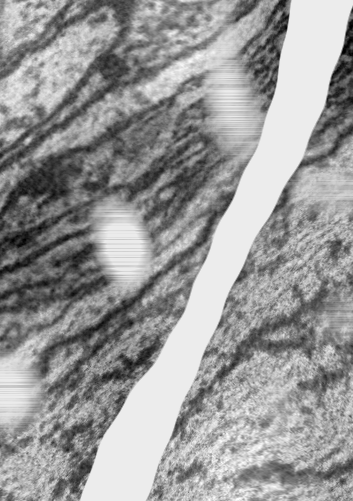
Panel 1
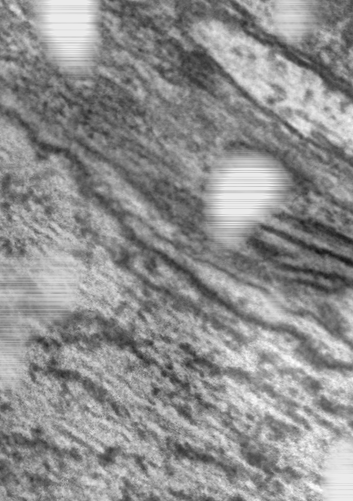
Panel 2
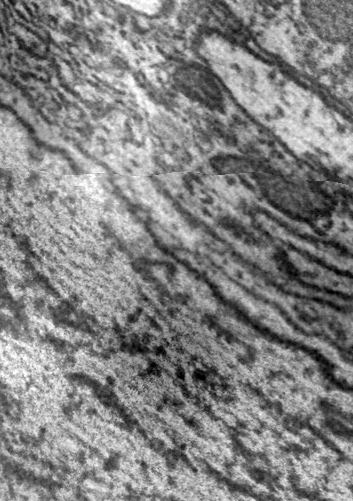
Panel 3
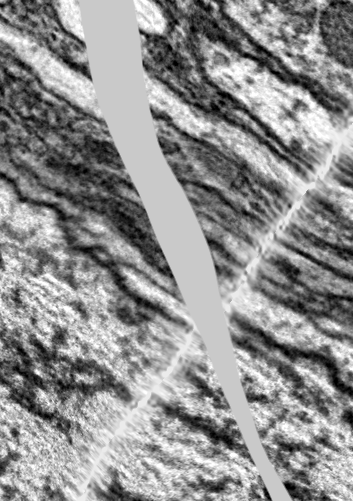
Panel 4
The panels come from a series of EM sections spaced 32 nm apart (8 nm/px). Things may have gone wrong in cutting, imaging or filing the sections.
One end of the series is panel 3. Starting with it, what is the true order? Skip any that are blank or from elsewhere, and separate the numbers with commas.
3, 2, 1, 4

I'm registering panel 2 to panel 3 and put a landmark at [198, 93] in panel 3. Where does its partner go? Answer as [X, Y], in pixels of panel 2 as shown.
[199, 80]

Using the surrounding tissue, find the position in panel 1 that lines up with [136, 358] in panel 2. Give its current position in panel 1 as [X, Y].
[235, 370]

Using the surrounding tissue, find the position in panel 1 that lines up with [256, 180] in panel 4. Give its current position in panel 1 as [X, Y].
[101, 150]

